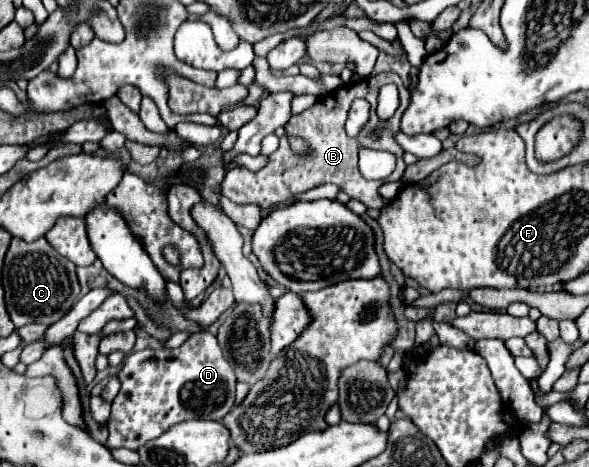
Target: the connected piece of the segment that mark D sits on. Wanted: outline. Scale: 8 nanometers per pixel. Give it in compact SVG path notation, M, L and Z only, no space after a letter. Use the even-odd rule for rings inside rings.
M197 332L189 336L179 348L175 350L141 350L133 352L123 360L121 372L121 392L113 400L111 406L111 416L109 416L109 438L107 446L109 448L129 448L129 450L139 450L145 442L159 438L165 434L171 426L193 420L193 418L203 418L203 420L223 420L223 416L233 408L235 404L235 374L229 362L223 358L221 348L217 344L217 338L211 332Z

